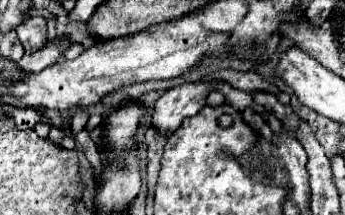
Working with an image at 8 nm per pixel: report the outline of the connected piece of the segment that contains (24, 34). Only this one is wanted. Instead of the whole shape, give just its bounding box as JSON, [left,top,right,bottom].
[16,16,48,52]

